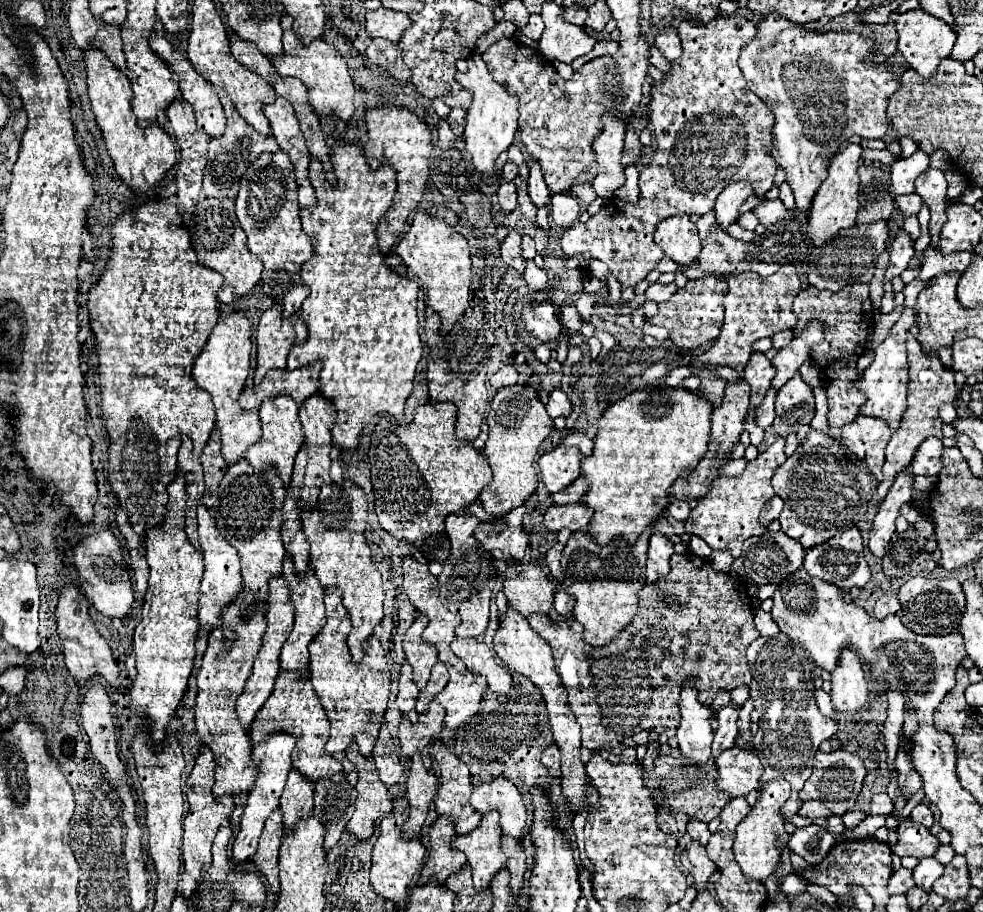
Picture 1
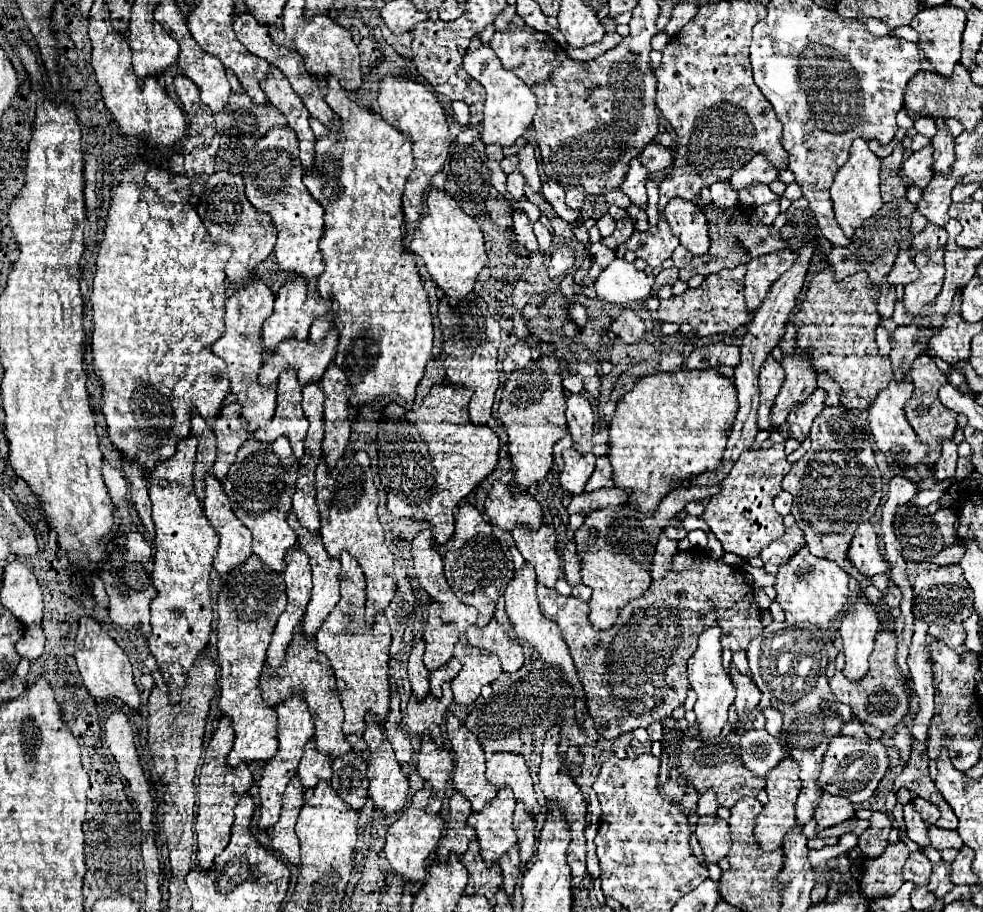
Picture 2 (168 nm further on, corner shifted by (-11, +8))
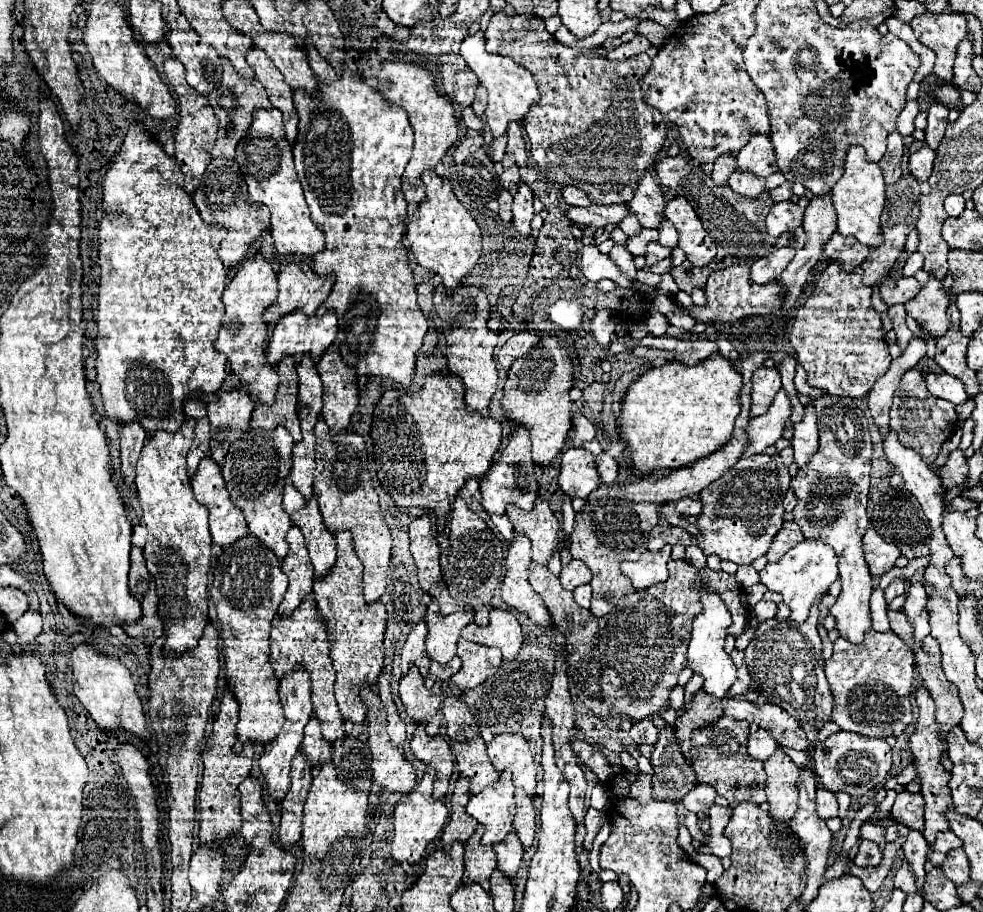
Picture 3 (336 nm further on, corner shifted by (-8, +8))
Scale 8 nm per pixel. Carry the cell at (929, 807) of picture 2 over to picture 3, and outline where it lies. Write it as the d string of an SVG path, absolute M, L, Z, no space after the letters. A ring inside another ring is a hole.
M907 790L899 792L895 798L895 806L891 808L891 818L899 824L905 824L911 830L923 830L923 796L911 794Z

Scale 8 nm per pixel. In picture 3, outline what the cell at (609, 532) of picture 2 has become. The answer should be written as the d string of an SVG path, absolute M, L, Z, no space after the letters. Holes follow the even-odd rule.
M601 498L597 502L585 502L583 510L577 512L575 518L575 530L571 534L571 546L569 552L573 558L583 560L591 572L591 614L593 616L605 616L611 612L611 608L617 604L621 596L633 590L629 578L621 572L619 564L623 560L637 560L647 550L649 532L657 526L659 520L659 504L651 502L639 502L633 504L629 500L615 500L615 498Z

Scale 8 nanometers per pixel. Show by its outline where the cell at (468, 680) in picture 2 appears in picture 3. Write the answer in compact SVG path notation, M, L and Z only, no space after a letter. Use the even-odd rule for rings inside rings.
M459 638L457 644L457 656L461 658L463 666L457 674L451 676L451 680L459 688L475 688L487 678L491 678L497 668L501 666L501 652L497 648L471 644L465 638Z

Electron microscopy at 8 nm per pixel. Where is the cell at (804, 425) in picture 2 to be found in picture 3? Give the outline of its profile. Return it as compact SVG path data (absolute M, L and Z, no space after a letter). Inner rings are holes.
M813 406L805 408L805 418L799 424L793 424L793 450L795 450L795 464L799 468L805 468L809 458L817 452L819 448L819 432L817 432L817 422L813 414Z

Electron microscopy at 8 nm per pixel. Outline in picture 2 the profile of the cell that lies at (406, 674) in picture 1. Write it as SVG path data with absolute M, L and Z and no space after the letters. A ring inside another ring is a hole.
M418 642L414 648L412 648L412 654L410 654L410 662L408 662L408 678L410 678L410 686L416 694L416 698L422 702L428 694L430 694L430 684L428 684L428 676L430 672L426 670L424 662L422 662L422 656L424 656L424 642Z

